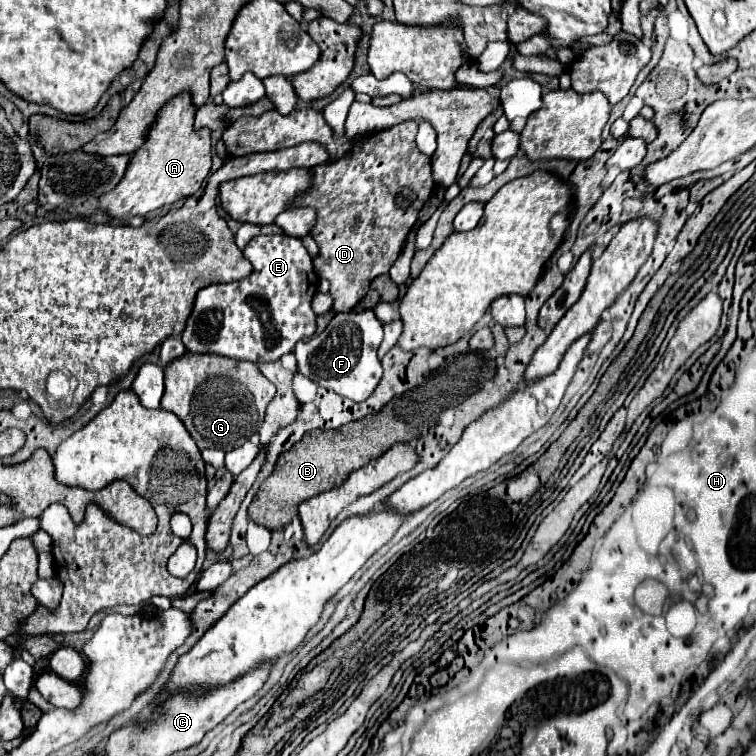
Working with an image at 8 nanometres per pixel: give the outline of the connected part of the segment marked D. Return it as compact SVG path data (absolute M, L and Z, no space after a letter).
M408 120L408 122L396 124L396 126L388 128L388 130L382 130L382 132L378 132L378 134L370 134L370 136L362 136L362 138L352 140L352 148L350 148L342 158L312 168L312 184L310 184L310 188L308 188L306 192L302 192L300 196L296 196L294 202L290 204L290 208L314 208L314 210L316 210L316 224L312 226L310 236L316 240L320 252L314 256L314 270L316 270L316 274L318 274L320 278L324 278L324 280L330 282L330 296L334 298L334 306L332 306L332 308L334 308L336 312L348 312L348 310L352 310L352 308L360 302L360 298L366 294L370 282L372 282L378 274L386 274L386 272L390 270L390 266L394 264L394 260L398 258L398 254L400 254L400 250L402 250L402 246L404 246L404 240L406 240L408 232L412 230L412 226L414 226L416 220L418 220L418 212L424 208L424 204L428 202L428 198L432 196L432 192L434 192L434 188L436 188L436 182L434 182L434 178L432 178L432 158L426 156L426 154L422 154L422 152L418 150L418 146L416 146L416 142L414 142L416 130L418 130L418 122Z

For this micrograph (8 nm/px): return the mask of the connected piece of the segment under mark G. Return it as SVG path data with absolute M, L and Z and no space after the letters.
M186 352L184 356L174 358L164 368L164 382L166 382L166 390L162 396L162 408L168 412L174 412L184 422L186 430L190 432L190 436L194 438L200 450L216 448L222 452L230 452L236 446L242 446L262 426L264 410L276 394L276 386L268 378L264 378L260 368L254 366L252 362L232 360L226 356L214 356L214 354Z

